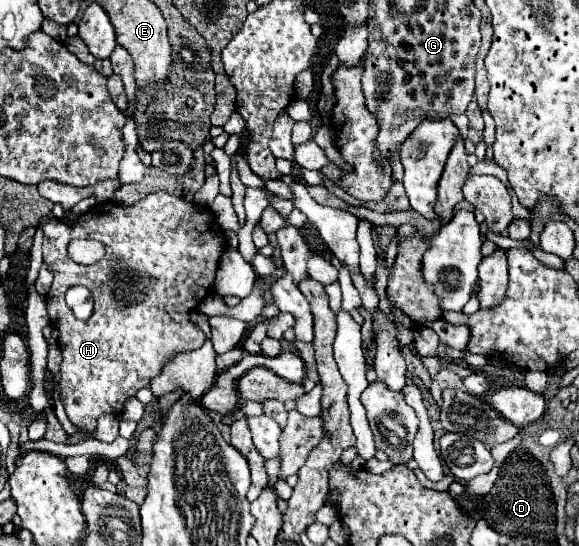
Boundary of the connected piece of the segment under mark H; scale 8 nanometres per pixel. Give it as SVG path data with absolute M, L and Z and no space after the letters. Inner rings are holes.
M157 191L135 205L99 203L83 213L77 223L65 225L51 217L43 221L43 261L53 273L53 285L47 299L47 311L51 323L59 329L59 349L63 353L61 363L61 393L63 407L71 423L87 433L93 433L97 419L103 413L119 417L123 403L137 395L139 389L149 387L149 381L161 371L161 365L179 351L193 351L205 343L203 331L191 323L189 315L197 309L205 295L213 289L215 271L219 257L225 251L225 233L215 221L215 215L201 205L189 203L167 191ZM71 239L99 239L105 245L107 259L93 265L79 265L67 255ZM71 285L85 285L93 295L93 315L85 321L75 319L71 309L65 305L65 291Z

